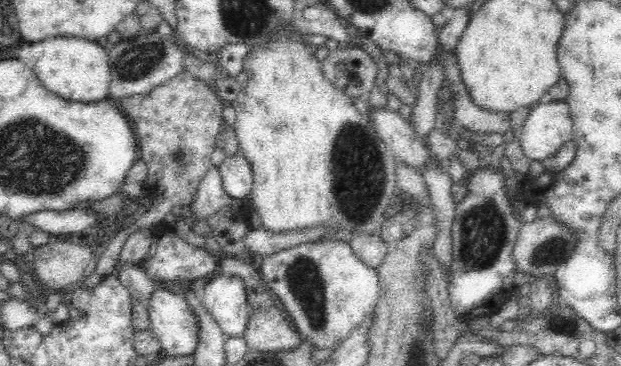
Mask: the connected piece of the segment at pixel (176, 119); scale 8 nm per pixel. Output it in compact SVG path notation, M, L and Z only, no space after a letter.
M185 71L169 82L153 88L148 94L137 94L129 97L121 97L118 107L122 113L130 120L132 129L137 138L138 150L141 152L141 161L147 165L147 178L145 179L145 192L152 201L149 209L142 209L139 216L135 217L133 222L125 227L116 237L114 237L107 248L100 248L100 260L96 263L96 269L84 280L84 285L93 287L103 278L113 273L113 265L117 262L121 248L125 240L135 229L141 227L155 227L155 223L161 222L165 215L171 213L172 207L180 205L185 210L189 208L195 199L198 185L202 177L209 171L211 164L211 154L215 151L217 145L217 134L221 131L221 121L223 108L226 102L219 99L213 86L201 79L193 77Z

